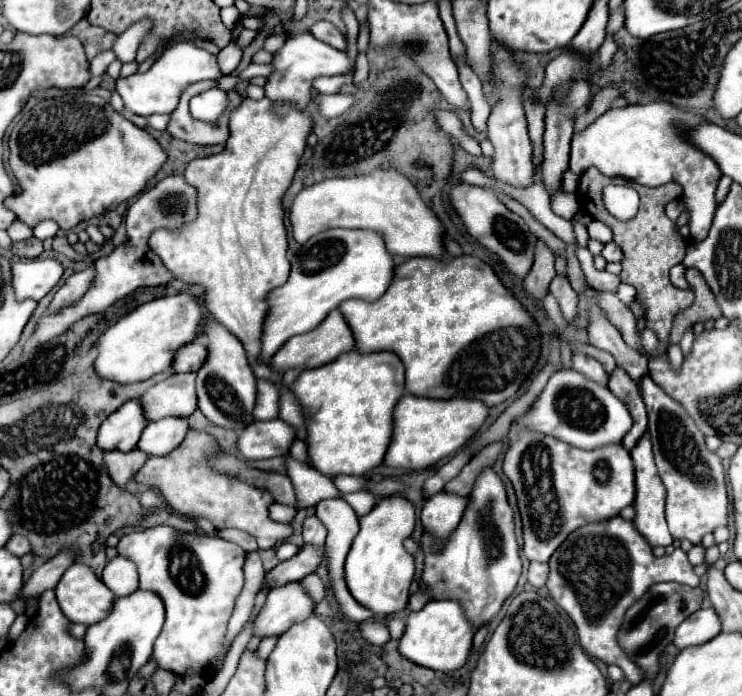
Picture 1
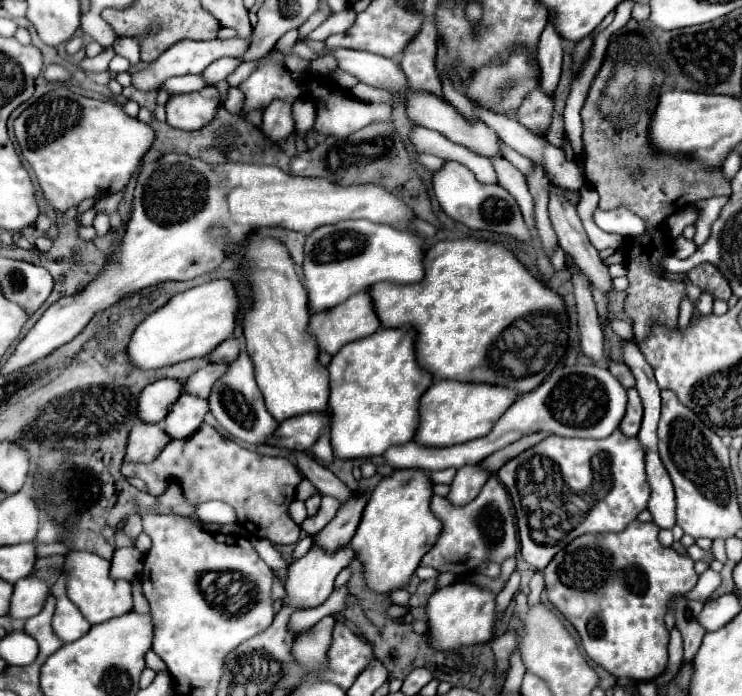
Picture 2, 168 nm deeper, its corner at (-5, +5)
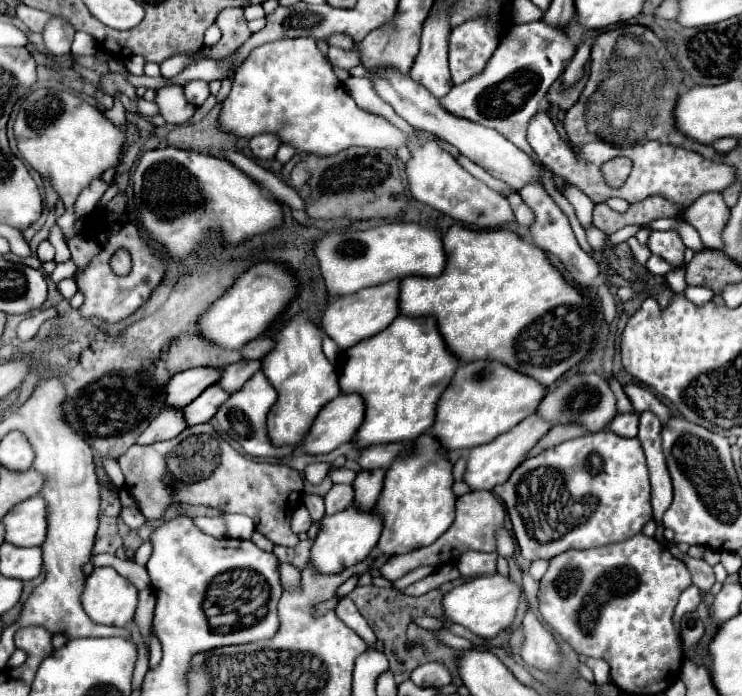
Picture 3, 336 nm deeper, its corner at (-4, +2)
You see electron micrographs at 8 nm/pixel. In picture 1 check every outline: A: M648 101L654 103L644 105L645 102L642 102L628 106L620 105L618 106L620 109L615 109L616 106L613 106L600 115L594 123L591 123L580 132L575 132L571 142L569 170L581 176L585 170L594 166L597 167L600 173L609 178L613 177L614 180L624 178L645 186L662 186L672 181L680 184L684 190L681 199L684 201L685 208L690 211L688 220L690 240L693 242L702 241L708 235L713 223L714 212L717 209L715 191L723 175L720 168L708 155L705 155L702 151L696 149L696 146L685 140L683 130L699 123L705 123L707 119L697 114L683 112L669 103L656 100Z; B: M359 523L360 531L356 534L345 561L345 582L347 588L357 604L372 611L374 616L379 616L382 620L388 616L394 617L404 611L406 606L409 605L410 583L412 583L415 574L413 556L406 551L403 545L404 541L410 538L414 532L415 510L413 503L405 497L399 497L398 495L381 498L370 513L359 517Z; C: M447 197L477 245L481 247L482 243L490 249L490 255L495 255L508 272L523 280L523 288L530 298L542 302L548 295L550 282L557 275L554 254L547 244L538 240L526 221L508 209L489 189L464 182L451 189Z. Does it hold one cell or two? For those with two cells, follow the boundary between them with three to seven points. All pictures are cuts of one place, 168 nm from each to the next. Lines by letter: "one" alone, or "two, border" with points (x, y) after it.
A: one
B: one
C: two, border (538, 240), (535, 244), (534, 259), (523, 280)

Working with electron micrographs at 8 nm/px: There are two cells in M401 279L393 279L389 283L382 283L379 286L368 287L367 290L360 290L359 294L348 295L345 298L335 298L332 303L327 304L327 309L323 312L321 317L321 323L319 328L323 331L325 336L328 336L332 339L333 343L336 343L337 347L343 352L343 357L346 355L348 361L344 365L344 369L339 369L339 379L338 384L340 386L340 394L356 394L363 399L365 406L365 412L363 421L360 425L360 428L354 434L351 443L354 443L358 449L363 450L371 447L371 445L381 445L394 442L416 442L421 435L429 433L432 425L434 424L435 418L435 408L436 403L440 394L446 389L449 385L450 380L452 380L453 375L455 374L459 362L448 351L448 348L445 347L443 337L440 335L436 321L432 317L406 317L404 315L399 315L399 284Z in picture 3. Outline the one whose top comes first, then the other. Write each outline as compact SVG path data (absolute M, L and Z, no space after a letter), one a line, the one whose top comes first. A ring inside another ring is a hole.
M393 279L389 283L379 286L368 287L360 290L359 294L348 295L345 298L335 298L332 303L327 304L323 312L319 328L325 336L332 339L341 351L356 345L364 339L384 331L399 315L399 284L401 279Z
M398 315L384 331L343 351L343 357L345 355L348 361L344 369L339 369L340 394L356 394L362 397L365 406L363 421L351 443L361 451L371 445L416 442L421 435L429 433L434 424L438 398L449 385L459 366L456 357L445 347L443 337L432 317Z

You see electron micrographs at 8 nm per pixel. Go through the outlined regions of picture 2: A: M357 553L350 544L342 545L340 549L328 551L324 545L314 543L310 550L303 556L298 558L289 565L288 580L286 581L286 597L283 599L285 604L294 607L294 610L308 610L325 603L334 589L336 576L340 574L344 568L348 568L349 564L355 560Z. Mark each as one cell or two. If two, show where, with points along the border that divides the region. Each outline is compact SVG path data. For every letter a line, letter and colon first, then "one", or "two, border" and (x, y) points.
A: one

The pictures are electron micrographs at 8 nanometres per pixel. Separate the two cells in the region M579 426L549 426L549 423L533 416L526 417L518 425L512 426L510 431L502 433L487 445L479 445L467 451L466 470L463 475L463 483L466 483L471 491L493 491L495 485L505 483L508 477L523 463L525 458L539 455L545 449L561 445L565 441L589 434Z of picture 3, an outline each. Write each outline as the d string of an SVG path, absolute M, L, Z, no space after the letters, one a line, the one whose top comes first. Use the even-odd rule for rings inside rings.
M533 416L526 417L518 425L512 426L510 431L502 433L487 445L479 445L467 451L466 470L463 475L463 483L466 483L471 491L487 490L493 491L495 485L505 483L508 477L516 469L517 465L523 463L526 453L532 450L537 440L551 429L549 423Z
M551 426L551 429L545 432L545 435L541 436L541 439L537 440L532 450L526 453L526 457L532 458L532 456L539 455L540 452L545 451L545 449L553 448L561 445L565 441L583 437L589 433L579 426Z

